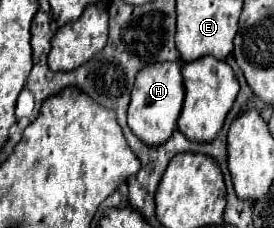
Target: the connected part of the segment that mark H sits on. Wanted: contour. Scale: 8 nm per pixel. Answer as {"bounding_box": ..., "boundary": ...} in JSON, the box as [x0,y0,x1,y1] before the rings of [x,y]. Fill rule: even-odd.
{"bounding_box":[129,62,183,146],"boundary":[[[161,62],[161,64],[151,64],[145,66],[133,86],[131,92],[131,104],[129,104],[129,128],[133,134],[143,140],[149,146],[159,146],[165,144],[173,130],[177,128],[177,118],[183,108],[183,76],[181,76],[181,64],[179,62]]]}

